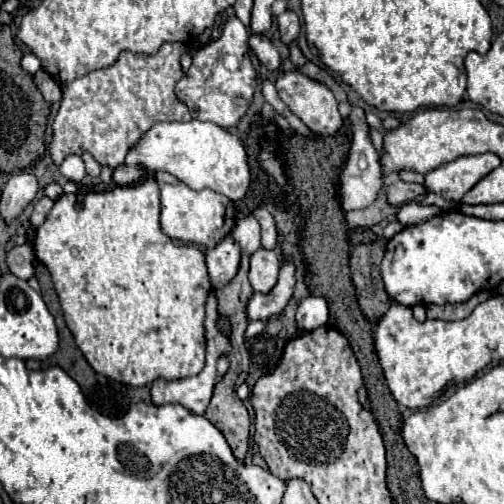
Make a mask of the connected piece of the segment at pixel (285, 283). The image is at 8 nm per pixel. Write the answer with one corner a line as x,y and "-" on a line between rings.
284,262
280,268
280,276
276,286
268,294
254,294
248,302
248,318
250,320
268,320
276,312
282,312
288,300
292,298
296,284
296,266
290,262

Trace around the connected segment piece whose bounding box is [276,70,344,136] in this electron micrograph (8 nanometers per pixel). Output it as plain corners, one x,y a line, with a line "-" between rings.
298,70
296,72
284,72
282,76
278,76
278,82
276,82
276,90
282,98
282,102
308,126
312,128
312,132
316,134
322,134
322,136
334,136
342,126
344,126
344,120
338,112
338,102
334,98
334,94
320,82
300,74

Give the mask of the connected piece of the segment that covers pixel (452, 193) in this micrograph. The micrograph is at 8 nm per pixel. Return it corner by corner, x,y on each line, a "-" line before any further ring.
496,154
462,156
428,172
422,186
426,186
428,192
440,194
444,200
460,202
462,196
496,166
500,166

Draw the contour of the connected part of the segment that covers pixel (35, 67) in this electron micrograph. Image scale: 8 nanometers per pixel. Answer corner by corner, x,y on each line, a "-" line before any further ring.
24,54
22,58
22,70
28,72
28,74
36,74
40,70
40,60
34,56
34,54

